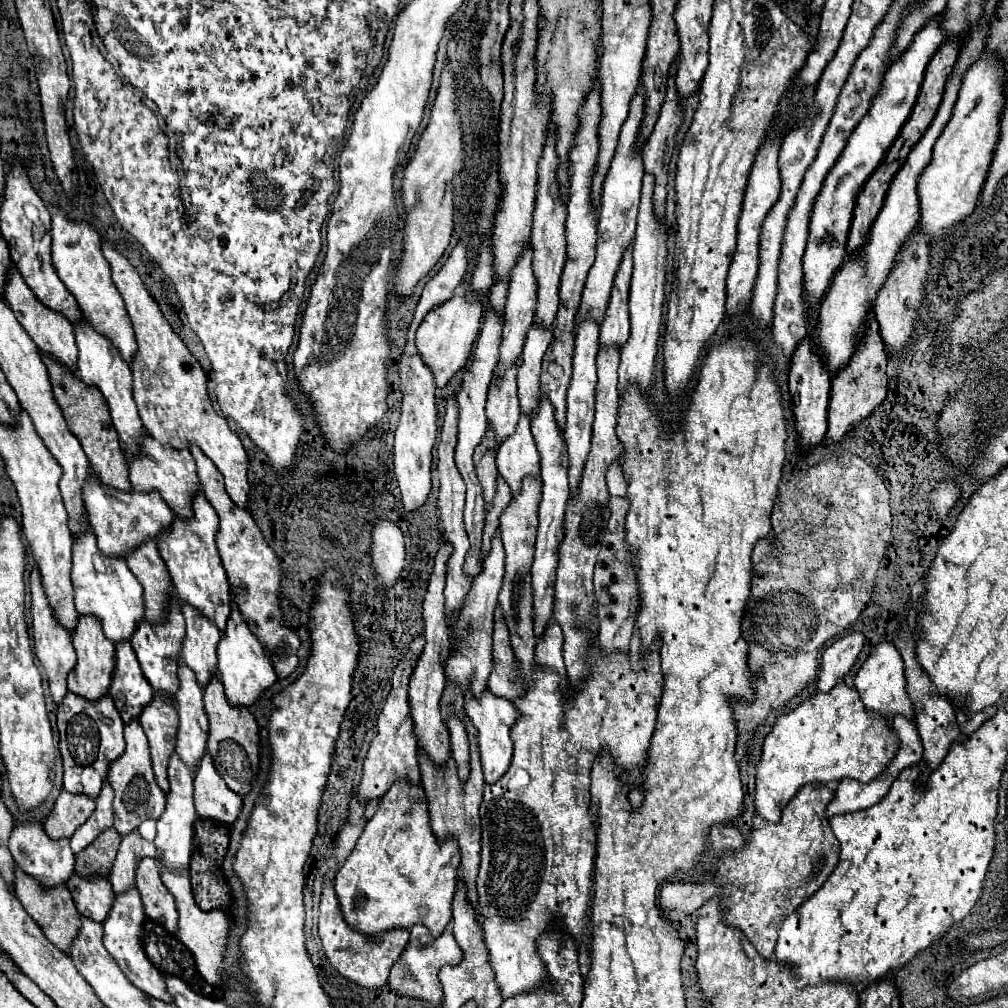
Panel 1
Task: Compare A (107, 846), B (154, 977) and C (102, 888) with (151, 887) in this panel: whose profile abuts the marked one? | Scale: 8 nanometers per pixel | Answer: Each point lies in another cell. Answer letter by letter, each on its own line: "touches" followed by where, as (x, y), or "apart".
A: apart
B: touches (142, 903)
C: apart

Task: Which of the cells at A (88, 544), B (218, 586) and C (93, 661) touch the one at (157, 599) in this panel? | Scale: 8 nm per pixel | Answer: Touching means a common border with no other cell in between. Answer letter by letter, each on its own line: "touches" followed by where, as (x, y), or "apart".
A: touches (140, 584)
B: touches (166, 566)
C: apart

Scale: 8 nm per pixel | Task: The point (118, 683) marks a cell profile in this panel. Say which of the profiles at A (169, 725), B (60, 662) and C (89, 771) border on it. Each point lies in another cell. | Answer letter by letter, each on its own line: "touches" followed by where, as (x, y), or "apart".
A: touches (146, 705)
B: apart
C: touches (117, 709)

